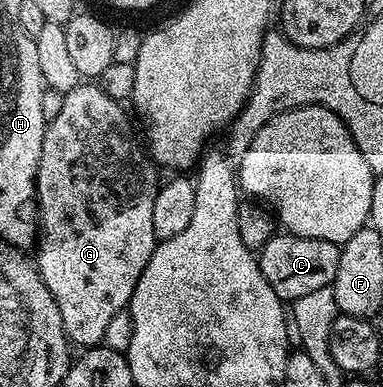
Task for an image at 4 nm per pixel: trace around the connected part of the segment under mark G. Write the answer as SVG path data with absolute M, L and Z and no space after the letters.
M82 81L78 83L75 89L64 92L63 109L59 109L57 116L48 120L45 124L43 149L37 166L35 202L39 216L39 234L35 240L35 252L37 251L35 266L37 272L41 274L43 285L47 285L51 297L55 297L55 305L59 305L66 339L69 340L70 344L77 346L78 343L78 348L81 349L98 346L104 340L101 338L104 337L105 330L112 325L113 318L120 311L122 314L128 308L131 297L135 293L135 285L139 281L143 269L147 269L147 261L151 261L151 253L157 248L159 242L151 225L151 212L155 210L155 197L159 186L159 178L157 179L159 168L149 158L146 148L140 142L137 144L133 140L133 135L129 132L129 119L125 116L125 111L121 107L124 106L118 100L107 97L107 93L103 93L101 86L93 81Z

